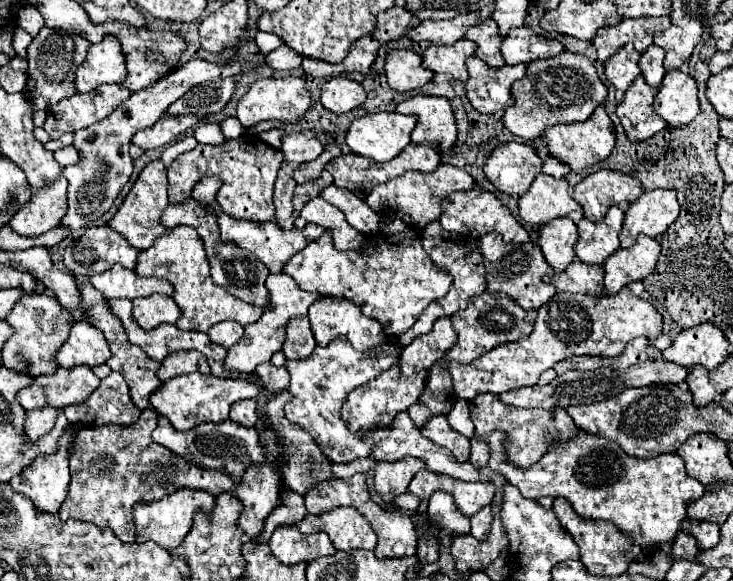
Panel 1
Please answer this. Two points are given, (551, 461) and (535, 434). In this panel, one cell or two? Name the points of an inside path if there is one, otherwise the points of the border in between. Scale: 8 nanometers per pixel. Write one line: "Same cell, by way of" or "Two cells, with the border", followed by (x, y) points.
Two cells, with the border (523, 468), (528, 468), (528, 466), (532, 466), (532, 464), (541, 460), (542, 456), (549, 452), (549, 449), (554, 444), (561, 444), (571, 440)

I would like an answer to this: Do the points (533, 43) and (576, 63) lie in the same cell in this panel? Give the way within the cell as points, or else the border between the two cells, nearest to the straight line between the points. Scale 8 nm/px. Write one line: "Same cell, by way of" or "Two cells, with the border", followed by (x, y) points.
Two cells, with the border (527, 65), (529, 63), (532, 63), (534, 60), (551, 58), (552, 56), (557, 56), (558, 54), (560, 54), (560, 52), (565, 51)

